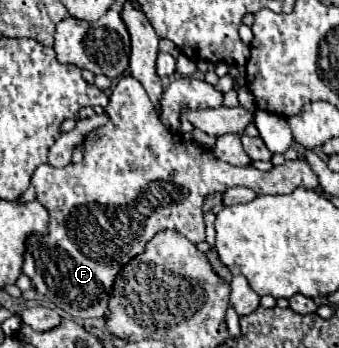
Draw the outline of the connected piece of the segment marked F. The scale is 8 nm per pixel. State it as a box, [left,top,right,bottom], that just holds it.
[18,77,318,319]

